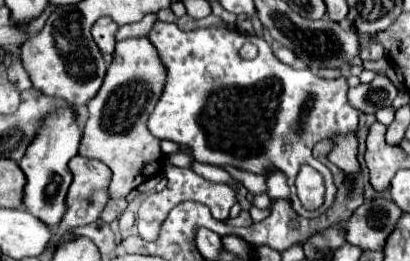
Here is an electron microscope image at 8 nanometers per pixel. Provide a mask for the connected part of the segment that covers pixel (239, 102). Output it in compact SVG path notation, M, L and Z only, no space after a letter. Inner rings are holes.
M158 20L148 34L148 40L166 66L164 92L148 118L148 130L156 138L186 146L194 160L204 164L230 164L260 176L266 176L272 170L284 172L292 192L292 208L304 218L316 218L332 206L336 198L332 172L312 158L312 148L320 140L350 134L358 128L358 110L350 106L346 98L348 84L344 76L322 80L312 74L310 68L296 70L286 66L272 54L272 48L264 38L240 34L228 26L184 32L176 24ZM246 42L256 44L260 56L242 60L238 50ZM308 102L310 106L306 106ZM302 164L316 168L326 182L326 202L316 212L304 210L296 196L294 180Z

